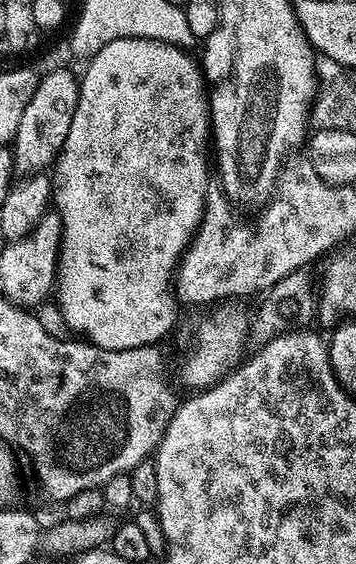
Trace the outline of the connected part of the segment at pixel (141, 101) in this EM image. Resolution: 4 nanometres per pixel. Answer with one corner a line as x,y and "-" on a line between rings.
152,37
152,38
150,38
150,39
121,39
121,40
115,40
115,41
109,41
109,43
108,43
108,44
105,44
105,46
104,46
104,47
103,47
103,48
102,48
102,49
100,49
100,51
99,51
99,52
97,52
97,54
96,54
96,55
94,55
94,56
92,56
92,57
91,57
91,58
90,58
90,59
89,59
89,62
88,62
88,63
87,63
87,64
86,64
86,65
88,65
88,67
87,67
87,72
85,72
85,73
84,73
84,75
83,75
83,73
82,73
82,75
81,75
81,82
80,82
80,85
79,85
79,100
78,100
78,101
77,101
77,107
76,107
76,112
75,112
75,113
73,113
73,119
72,119
72,124
71,124
71,126
70,126
70,127
69,127
69,133
68,133
68,136
67,136
67,137
65,137
65,141
64,141
64,145
63,145
63,148
62,148
62,150
61,150
61,152
60,152
60,153
59,153
59,154
58,154
58,156
57,156
57,162
56,162
56,163
55,163
55,164
54,164
54,167
53,167
53,170
54,170
54,169
55,169
55,175
54,175
54,174
53,174
53,205
54,205
54,208
55,208
55,207
57,207
57,208
55,208
55,209
56,209
56,210
57,210
57,214
58,214
58,217
59,217
59,219
60,219
60,222
61,222
61,223
62,223
62,224
63,224
63,238
62,238
62,240
61,240
61,244
60,244
60,246
59,246
59,266
58,266
58,268
57,268
57,295
58,295
58,291
59,291
59,311
60,311
60,313
61,313
61,314
63,314
63,319
64,319
64,321
65,321
65,322
67,322
67,323
68,323
68,325
69,325
69,326
71,326
71,327
72,327
72,329
73,329
73,330
75,330
75,331
76,331
76,333
77,333
77,334
79,334
79,335
76,335
76,336
79,336
79,337
82,337
82,338
83,338
83,339
84,339
84,340
86,340
86,342
88,342
88,343
90,343
90,344
91,344
91,346
92,346
92,347
100,347
100,348
101,348
101,349
109,349
109,350
110,350
110,351
124,351
124,350
125,350
125,349
137,349
137,348
138,348
138,347
149,347
149,346
152,346
152,345
155,345
155,344
158,344
158,343
159,343
159,342
160,342
160,341
159,341
159,340
158,340
158,339
163,339
163,338
165,338
165,337
166,337
166,335
167,335
167,334
169,334
169,333
170,333
170,331
171,331
171,330
173,330
173,329
174,329
174,327
175,327
175,295
174,295
174,293
173,293
173,292
171,292
171,278
173,278
173,277
174,277
174,275
175,275
175,266
177,266
177,265
178,265
178,263
181,263
181,260
182,260
182,259
183,259
183,258
184,258
184,255
185,255
185,252
186,252
186,251
187,251
187,250
188,250
188,248
190,248
190,245
191,245
191,240
192,240
192,239
194,239
194,237
195,237
195,232
196,232
196,231
198,231
198,230
199,230
199,224
200,224
200,223
202,223
202,221
203,221
203,209
204,209
204,207
206,207
206,205
207,205
207,196
208,196
208,194
209,194
209,186
208,186
208,187
207,187
207,141
208,141
208,145
209,145
209,136
210,136
210,135
211,135
211,134
212,134
212,124
211,124
211,122
210,122
210,112
209,112
209,101
208,101
208,98
207,98
207,97
206,97
206,94
205,94
205,83
204,83
204,80
203,80
203,77
202,77
202,74
201,74
201,71
200,71
200,68
199,68
199,67
198,67
198,64
197,64
197,63
196,63
196,62
195,62
195,64
194,64
194,63
193,63
193,62
192,62
192,61
191,61
191,59
190,59
190,57
189,57
189,56
187,56
187,55
186,55
186,53
185,53
185,52
183,52
183,50
184,50
184,48
183,48
183,47
182,47
182,46
175,46
175,45
174,45
174,44
172,44
172,43
168,43
168,42
163,42
163,41
160,41
160,40
159,40
159,39
158,39
158,38
155,38
155,37

